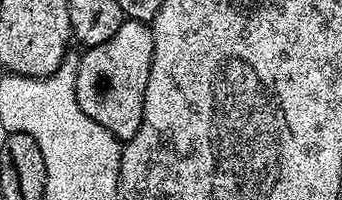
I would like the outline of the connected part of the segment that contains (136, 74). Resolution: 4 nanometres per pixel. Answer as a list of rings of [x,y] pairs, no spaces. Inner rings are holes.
[[[125,18],[110,41],[102,41],[102,45],[94,45],[83,53],[85,55],[79,56],[80,64],[76,70],[76,100],[82,105],[82,113],[110,129],[116,139],[132,139],[142,125],[146,81],[150,81],[150,65],[154,57],[151,26]]]

